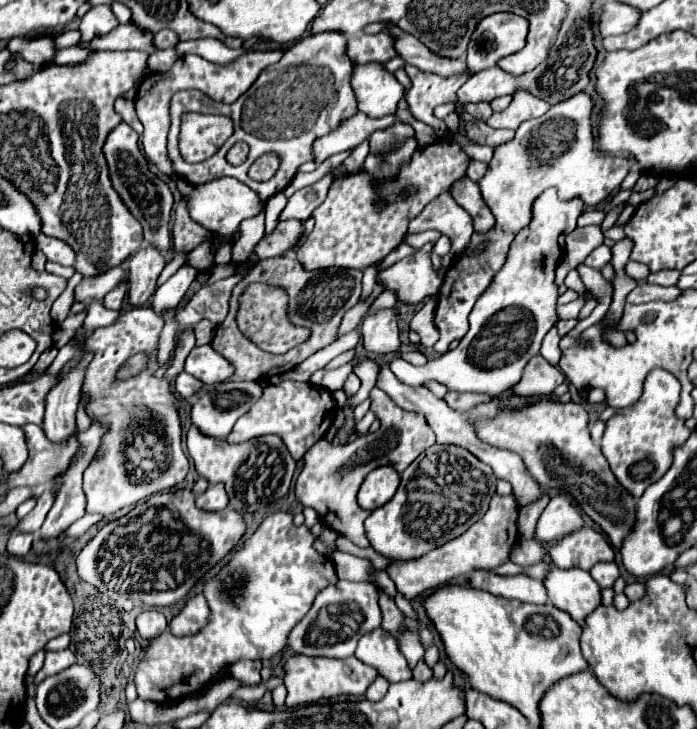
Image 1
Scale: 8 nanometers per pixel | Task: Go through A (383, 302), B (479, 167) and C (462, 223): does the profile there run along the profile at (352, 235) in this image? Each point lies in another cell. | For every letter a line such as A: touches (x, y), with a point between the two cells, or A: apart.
A: apart
B: touches (467, 167)
C: touches (424, 208)

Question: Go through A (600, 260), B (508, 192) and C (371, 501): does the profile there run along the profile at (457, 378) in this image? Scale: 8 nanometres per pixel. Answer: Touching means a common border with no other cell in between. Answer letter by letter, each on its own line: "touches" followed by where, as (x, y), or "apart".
A: apart
B: touches (558, 197)
C: apart

